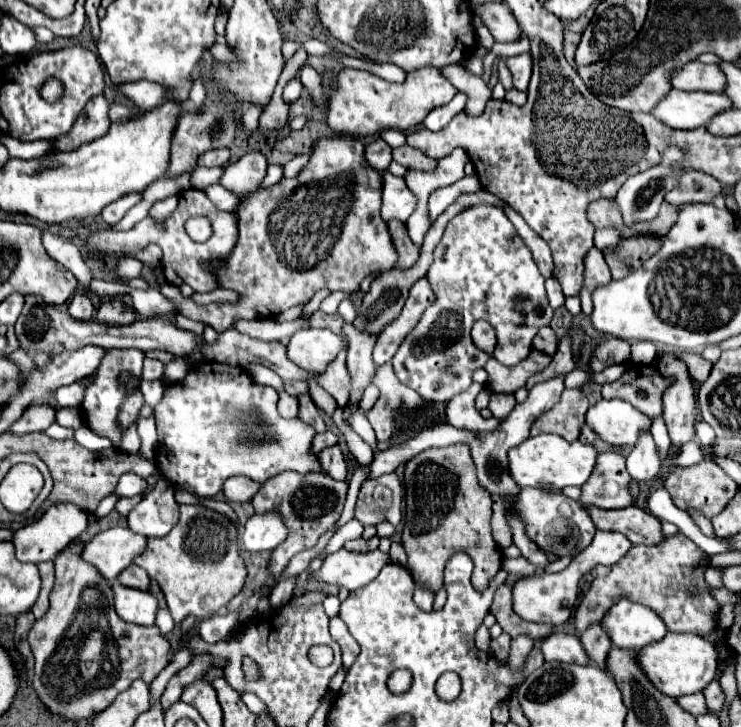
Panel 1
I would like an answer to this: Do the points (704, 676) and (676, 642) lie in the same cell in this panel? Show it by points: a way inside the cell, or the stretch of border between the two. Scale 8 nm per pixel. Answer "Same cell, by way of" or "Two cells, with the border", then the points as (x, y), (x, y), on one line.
Same cell, by way of (707, 675), (710, 661)

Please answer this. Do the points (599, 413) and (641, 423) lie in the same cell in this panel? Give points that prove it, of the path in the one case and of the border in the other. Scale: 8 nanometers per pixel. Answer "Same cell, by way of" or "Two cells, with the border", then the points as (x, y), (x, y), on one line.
Same cell, by way of (620, 417)

